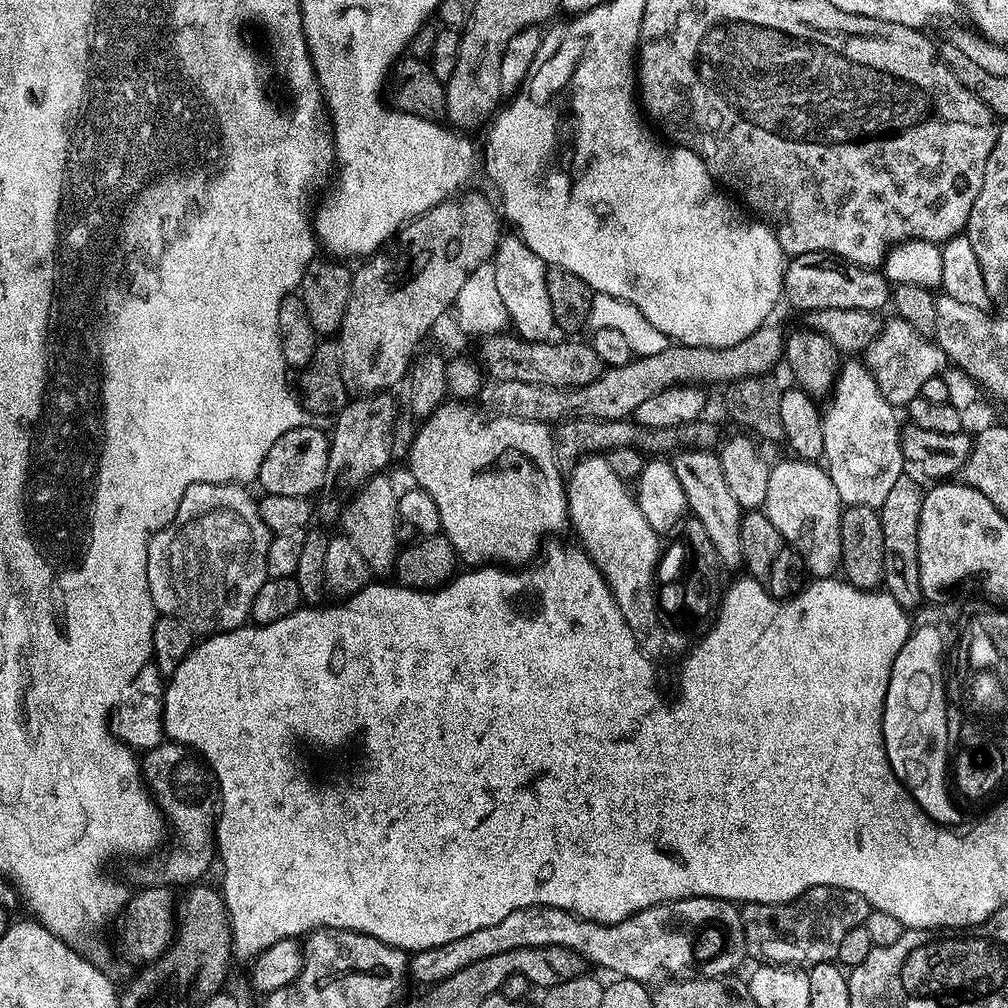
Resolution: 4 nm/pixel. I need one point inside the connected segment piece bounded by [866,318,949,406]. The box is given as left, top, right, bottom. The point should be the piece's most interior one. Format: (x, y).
(902, 357)

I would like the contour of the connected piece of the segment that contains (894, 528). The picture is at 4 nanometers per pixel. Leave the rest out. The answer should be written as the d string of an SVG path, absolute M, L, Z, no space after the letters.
M905 474L894 482L886 502L878 509L882 522L882 542L884 543L884 583L883 587L903 608L915 610L922 604L922 582L918 582L918 518L922 514L925 489L915 475Z

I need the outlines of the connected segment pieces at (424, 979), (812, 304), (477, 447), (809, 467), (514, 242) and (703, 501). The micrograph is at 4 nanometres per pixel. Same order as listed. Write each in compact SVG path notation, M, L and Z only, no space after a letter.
M699 896L655 904L617 924L596 924L557 908L514 910L514 914L494 926L482 926L482 930L466 934L466 938L454 938L454 942L446 942L446 946L415 953L410 960L410 976L420 986L431 986L450 978L450 974L458 974L458 970L470 966L470 962L506 954L506 950L542 946L562 946L578 952L589 965L597 964L613 972L613 977L637 980L645 986L651 985L651 980L660 982L691 973L696 956L701 960L699 975L705 978L728 978L746 960L741 909L730 900Z
M811 252L787 261L782 296L794 307L801 308L804 314L827 308L857 308L879 313L880 308L889 307L890 281L883 271L876 268L861 268L859 264L849 264L847 260L830 256L827 252Z
M445 402L438 406L434 414L428 416L420 429L415 429L408 448L408 468L412 471L415 487L420 488L430 498L434 498L434 506L438 506L440 515L440 532L447 536L452 543L453 550L461 561L468 566L524 566L537 559L542 548L542 539L552 538L555 532L569 527L568 519L568 490L562 469L556 463L556 450L552 446L552 428L547 424L539 424L536 420L519 420L509 416L493 415L493 420L475 420L476 412L468 402Z
M799 458L787 459L773 463L768 469L770 483L766 485L766 502L762 511L774 526L774 530L778 530L778 534L782 534L784 541L800 556L805 569L813 577L835 577L842 558L842 505L838 490L834 490L834 482L830 482L827 471L819 463Z
M515 234L505 235L496 246L496 255L491 261L494 266L494 284L502 297L503 315L512 323L511 331L522 340L544 342L554 332L550 298L546 294L546 265L526 242Z
M685 447L671 457L671 462L674 474L678 476L678 483L686 494L688 512L698 522L702 522L707 531L707 537L714 542L721 565L725 569L726 567L739 569L744 562L742 542L740 541L742 510L738 506L738 498L734 498L734 494L730 494L730 485L722 474L722 462L719 455L707 448Z

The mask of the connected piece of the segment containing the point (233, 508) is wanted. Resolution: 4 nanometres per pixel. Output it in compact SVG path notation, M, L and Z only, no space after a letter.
M191 484L186 494L182 494L174 518L152 538L148 547L146 578L157 613L178 618L197 633L204 632L200 634L245 627L258 590L262 590L270 578L266 554L274 535L266 522L262 522L257 497L252 497L248 491L243 484Z

